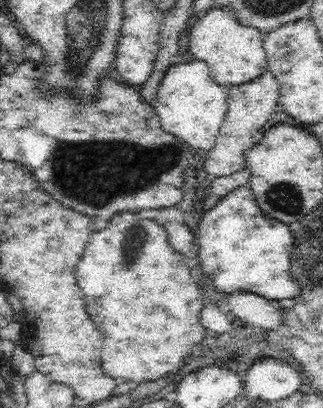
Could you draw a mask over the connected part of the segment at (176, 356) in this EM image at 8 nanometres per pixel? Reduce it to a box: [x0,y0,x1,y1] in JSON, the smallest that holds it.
[75,211,206,383]

